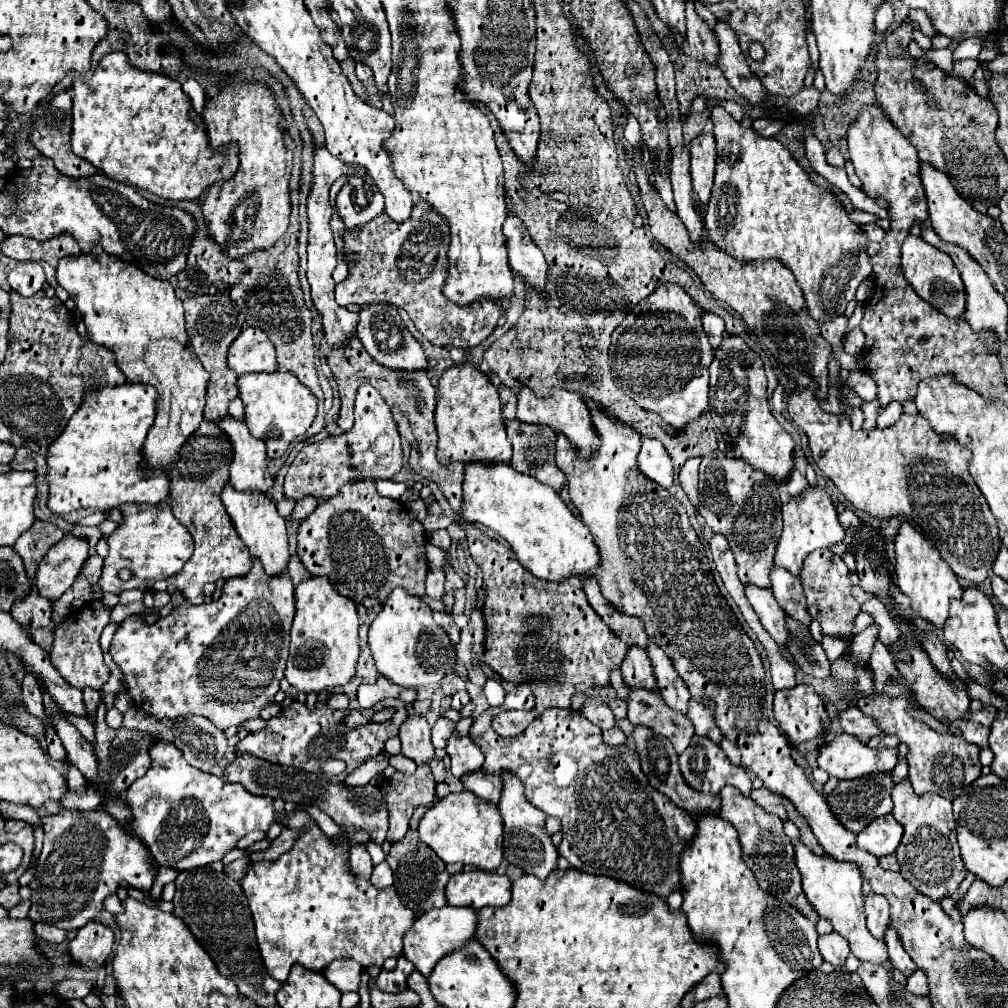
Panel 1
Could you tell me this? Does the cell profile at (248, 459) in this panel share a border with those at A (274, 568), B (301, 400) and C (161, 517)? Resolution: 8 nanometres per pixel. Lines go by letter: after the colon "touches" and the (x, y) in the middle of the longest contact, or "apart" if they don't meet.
A: touches (248, 490)
B: touches (257, 438)
C: apart

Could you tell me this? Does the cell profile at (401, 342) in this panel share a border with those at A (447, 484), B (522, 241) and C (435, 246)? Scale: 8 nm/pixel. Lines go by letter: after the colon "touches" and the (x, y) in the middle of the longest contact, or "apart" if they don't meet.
A: touches (382, 364)
B: apart
C: touches (382, 303)

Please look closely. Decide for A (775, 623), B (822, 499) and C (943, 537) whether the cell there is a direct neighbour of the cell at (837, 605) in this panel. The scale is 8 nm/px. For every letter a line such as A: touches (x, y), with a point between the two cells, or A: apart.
A: apart
B: touches (807, 555)
C: apart

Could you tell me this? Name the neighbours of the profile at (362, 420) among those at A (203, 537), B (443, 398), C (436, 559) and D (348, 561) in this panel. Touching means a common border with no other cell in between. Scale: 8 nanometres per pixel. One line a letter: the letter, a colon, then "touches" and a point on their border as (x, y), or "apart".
A: apart
B: apart
C: apart
D: touches (346, 484)

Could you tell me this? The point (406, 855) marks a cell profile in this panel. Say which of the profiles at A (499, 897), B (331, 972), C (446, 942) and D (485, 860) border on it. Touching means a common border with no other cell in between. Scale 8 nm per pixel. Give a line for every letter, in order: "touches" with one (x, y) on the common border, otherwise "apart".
A: touches (444, 890)
B: apart
C: touches (432, 909)
D: touches (430, 847)

